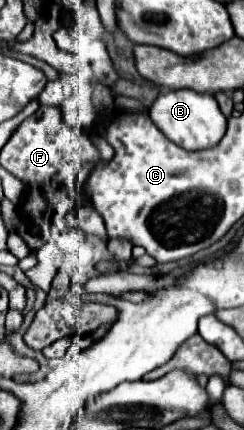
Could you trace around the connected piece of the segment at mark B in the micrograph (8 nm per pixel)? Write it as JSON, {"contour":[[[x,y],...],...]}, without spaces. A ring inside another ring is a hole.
{"contour":[[[170,90],[160,92],[148,110],[152,122],[168,136],[174,144],[186,150],[202,150],[218,144],[226,132],[226,116],[220,112],[218,102],[212,94],[198,94],[194,90]]]}

